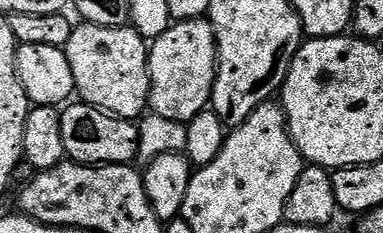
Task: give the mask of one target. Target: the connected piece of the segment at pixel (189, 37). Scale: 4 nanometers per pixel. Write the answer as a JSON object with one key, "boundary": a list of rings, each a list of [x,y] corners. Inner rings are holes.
{"boundary":[[[210,19],[180,20],[172,23],[156,40],[150,41],[147,53],[151,98],[149,108],[154,115],[186,124],[211,103],[219,51]]]}

